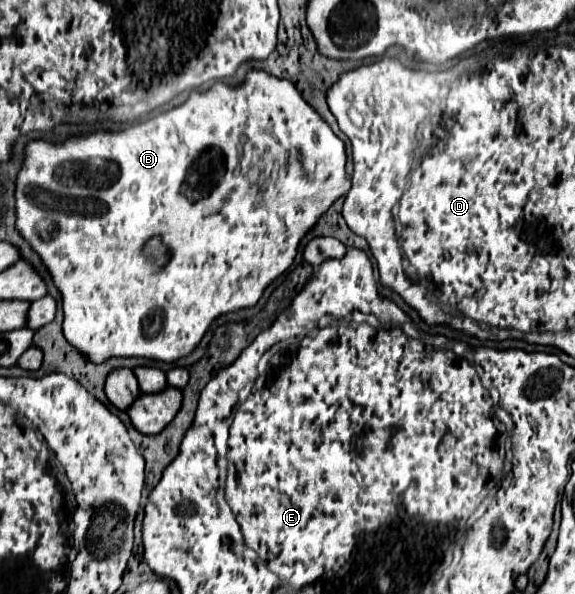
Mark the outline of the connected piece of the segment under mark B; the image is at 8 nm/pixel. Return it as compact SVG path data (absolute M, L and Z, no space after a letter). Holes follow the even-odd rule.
M252 71L246 77L246 83L240 89L230 89L224 83L214 83L204 93L192 93L182 105L148 117L128 129L122 131L98 131L80 137L72 137L60 145L52 145L46 141L32 141L26 147L26 161L16 181L16 229L24 235L24 239L32 245L32 249L42 257L46 269L50 271L56 287L62 291L62 307L64 307L64 337L68 343L84 355L88 355L94 363L102 363L108 357L148 357L172 363L184 355L188 355L210 323L222 315L236 311L240 307L252 307L260 299L262 291L280 277L294 261L296 247L304 233L318 221L318 217L342 195L350 189L350 179L344 171L346 153L344 143L332 133L332 129L318 117L318 113L304 103L300 93L286 79L276 79L264 71ZM277 157L285 157L279 168L278 177L272 179L271 167ZM260 161L265 161L266 168L260 169ZM264 176L267 189L258 191L258 183ZM152 235L162 235L170 247L170 259L162 267L154 267L146 263L142 255L142 243Z

